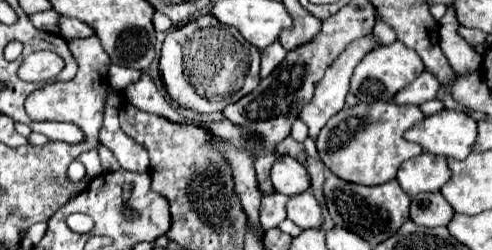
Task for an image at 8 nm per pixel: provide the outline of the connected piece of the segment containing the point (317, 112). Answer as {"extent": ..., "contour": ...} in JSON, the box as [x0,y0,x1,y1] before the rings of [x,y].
{"extent":[299,35,377,139],"contour":[[[367,35],[367,37],[363,37],[363,39],[355,41],[355,43],[351,43],[351,45],[333,61],[333,65],[327,69],[325,77],[319,81],[319,85],[317,85],[317,89],[315,89],[313,99],[311,99],[311,101],[301,109],[301,113],[299,113],[299,119],[309,127],[309,137],[311,137],[311,139],[317,139],[321,127],[323,127],[335,113],[339,113],[339,111],[343,109],[343,105],[345,105],[345,95],[347,95],[347,91],[349,91],[349,79],[351,79],[351,73],[353,73],[355,65],[363,59],[365,53],[369,53],[369,51],[375,49],[375,47],[377,47],[375,37],[373,37],[373,35]]]}

